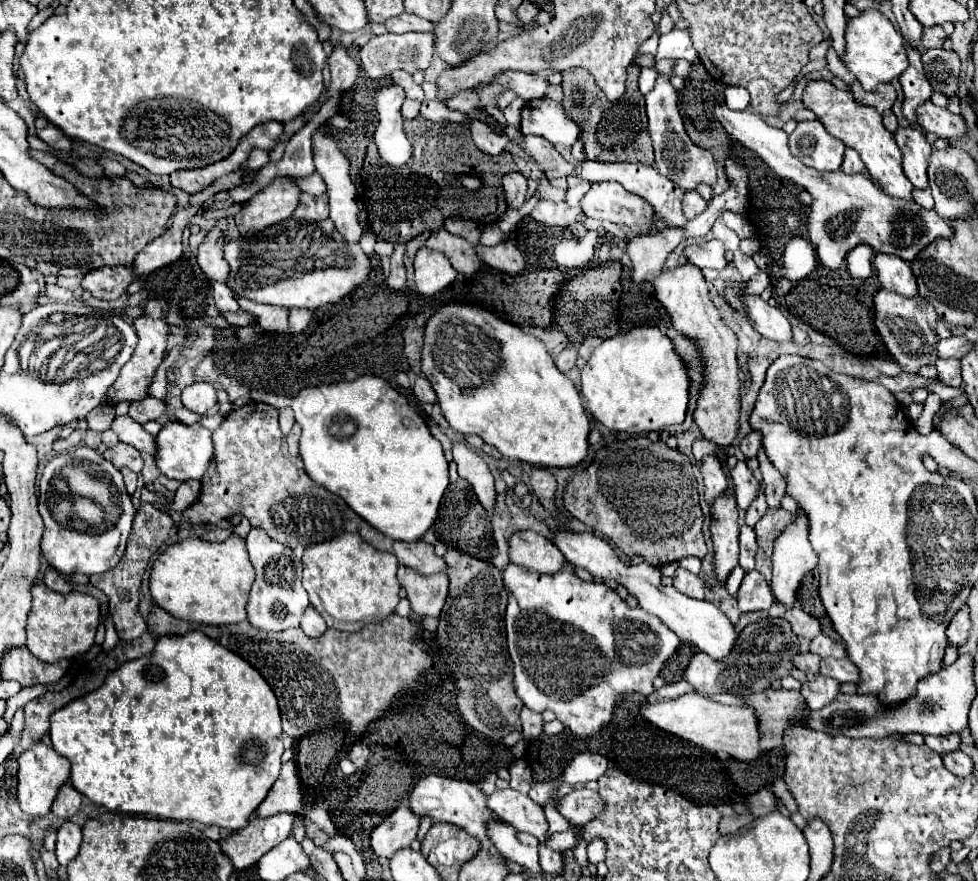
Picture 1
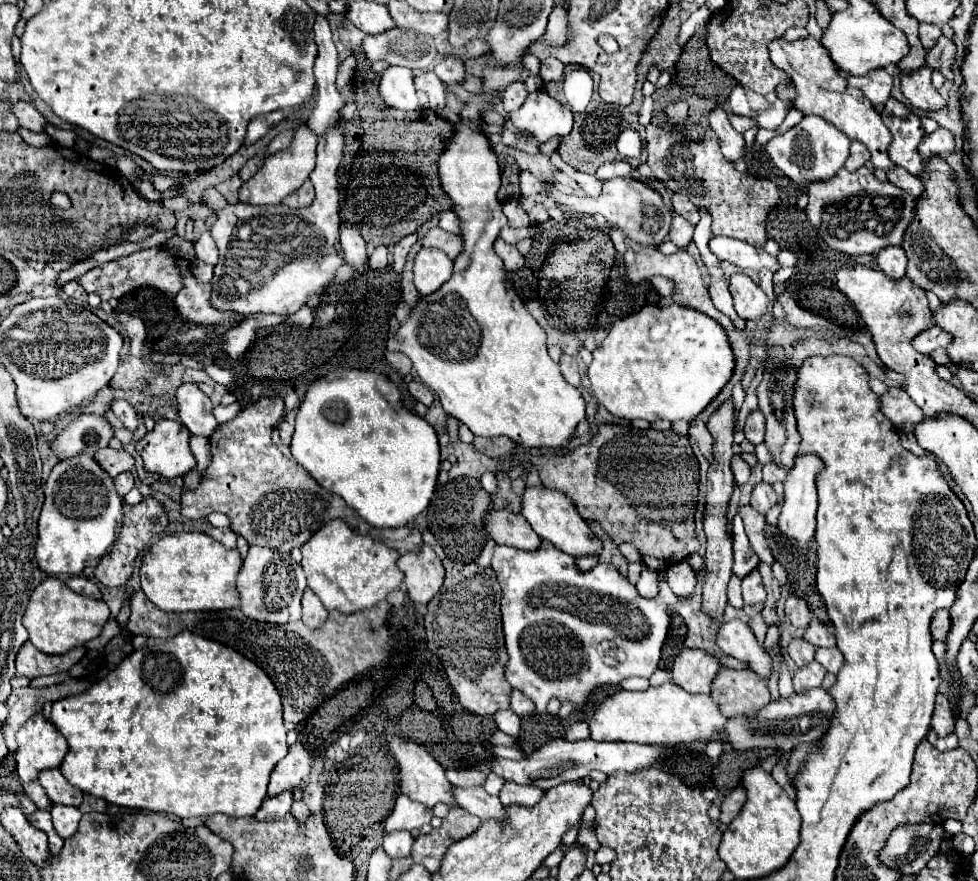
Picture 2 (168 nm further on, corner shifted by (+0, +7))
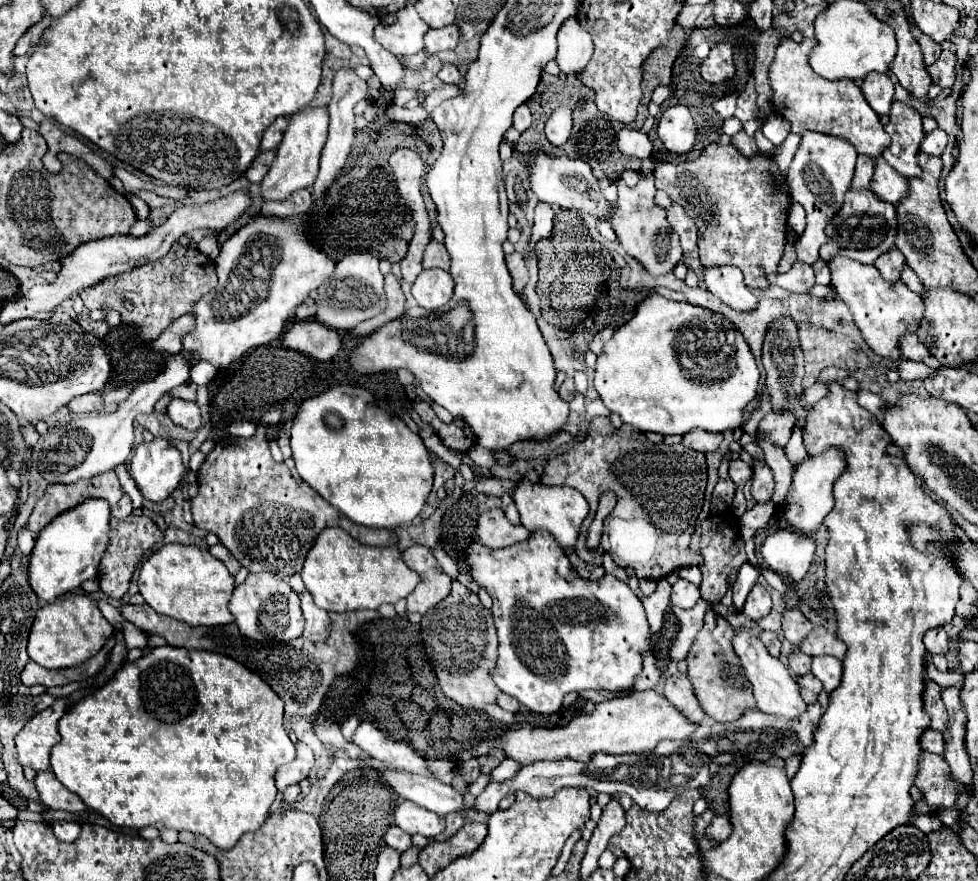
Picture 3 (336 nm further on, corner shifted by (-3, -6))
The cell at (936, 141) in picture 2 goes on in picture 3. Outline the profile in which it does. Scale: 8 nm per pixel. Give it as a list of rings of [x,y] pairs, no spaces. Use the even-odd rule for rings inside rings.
[[[935,129],[933,133],[925,135],[925,139],[923,139],[919,151],[921,151],[921,153],[927,153],[927,155],[939,157],[939,155],[943,153],[945,145],[947,145],[947,133],[941,131],[941,129]]]

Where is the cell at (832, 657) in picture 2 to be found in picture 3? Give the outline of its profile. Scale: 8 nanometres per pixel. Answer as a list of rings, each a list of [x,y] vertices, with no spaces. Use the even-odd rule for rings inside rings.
[[[827,655],[825,657],[815,657],[813,665],[811,665],[811,671],[823,683],[827,693],[835,691],[841,683],[841,677],[843,677],[841,661],[835,659],[835,657],[827,657]]]

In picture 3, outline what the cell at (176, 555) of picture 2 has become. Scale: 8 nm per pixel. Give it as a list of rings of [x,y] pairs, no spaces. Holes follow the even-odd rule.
[[[163,545],[141,567],[139,593],[145,603],[157,613],[183,621],[191,627],[197,625],[227,625],[233,621],[227,603],[235,589],[235,577],[227,571],[223,561],[215,559],[207,549],[197,545]]]

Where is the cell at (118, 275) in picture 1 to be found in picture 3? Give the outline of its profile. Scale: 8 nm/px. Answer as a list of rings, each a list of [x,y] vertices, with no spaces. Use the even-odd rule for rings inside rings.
[[[175,243],[175,245],[171,247],[171,251],[169,251],[163,259],[157,259],[155,263],[147,263],[147,265],[143,265],[143,267],[135,267],[135,269],[123,273],[123,275],[115,275],[115,277],[111,277],[111,279],[103,279],[101,283],[97,283],[97,285],[93,285],[93,287],[83,289],[79,295],[81,295],[81,299],[83,299],[83,303],[85,303],[87,309],[103,309],[103,307],[115,309],[115,311],[121,313],[123,323],[141,327],[141,337],[143,337],[145,341],[153,341],[153,339],[157,339],[177,317],[181,317],[183,313],[189,313],[189,311],[195,307],[195,303],[215,287],[215,283],[217,283],[217,275],[215,275],[215,265],[213,265],[213,261],[207,259],[207,257],[205,257],[201,251],[197,251],[197,249],[181,247],[181,245]],[[121,299],[131,299],[131,301],[133,301],[133,309],[127,311],[125,307],[121,307]]]

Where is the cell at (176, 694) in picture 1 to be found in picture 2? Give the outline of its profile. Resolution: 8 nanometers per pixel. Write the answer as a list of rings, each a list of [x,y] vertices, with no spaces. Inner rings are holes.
[[[180,632],[178,636],[168,638],[168,640],[148,638],[144,648],[138,648],[130,656],[126,656],[122,660],[122,664],[118,664],[106,678],[102,678],[100,682],[90,686],[86,692],[68,696],[64,700],[56,700],[52,706],[50,720],[62,732],[62,736],[66,738],[66,742],[70,746],[70,752],[64,756],[64,762],[60,764],[60,772],[72,786],[80,788],[86,794],[102,798],[106,802],[118,804],[118,806],[166,812],[166,814],[178,816],[178,818],[210,816],[216,812],[232,816],[232,818],[254,816],[266,798],[270,772],[288,752],[286,728],[282,722],[282,700],[280,700],[276,686],[272,686],[272,680],[264,674],[264,670],[260,670],[254,662],[250,662],[236,650],[232,650],[224,644],[216,644],[214,640],[196,636],[192,632]]]

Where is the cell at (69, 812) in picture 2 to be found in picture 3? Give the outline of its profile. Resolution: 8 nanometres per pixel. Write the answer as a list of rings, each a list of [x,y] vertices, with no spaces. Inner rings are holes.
[[[53,821],[51,827],[55,831],[55,837],[61,841],[75,841],[81,833],[81,825],[77,821]]]

